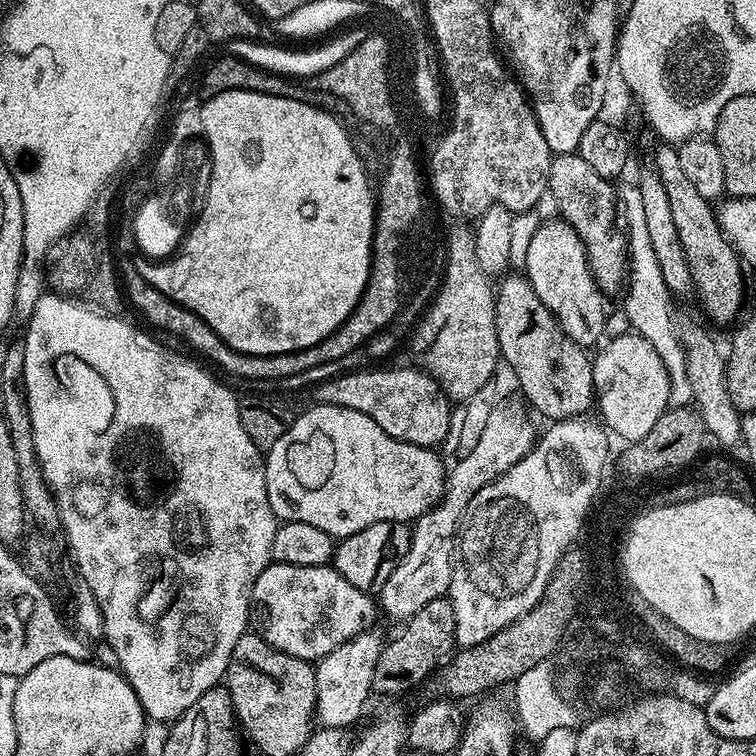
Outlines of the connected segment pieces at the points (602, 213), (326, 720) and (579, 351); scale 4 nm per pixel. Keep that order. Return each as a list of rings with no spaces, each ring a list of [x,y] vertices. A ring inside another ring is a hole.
[[[576,152],[553,155],[550,162],[548,192],[556,199],[561,219],[578,234],[587,250],[588,265],[597,286],[605,295],[619,293],[627,279],[627,237],[620,227],[618,196],[613,185],[597,174]],[[617,227],[620,227],[619,228]]]
[[[376,630],[359,632],[352,640],[347,640],[321,660],[315,661],[316,670],[316,715],[315,719],[326,728],[353,727],[352,723],[364,712],[364,703],[373,695],[374,665],[382,639]]]
[[[505,275],[495,289],[496,333],[503,363],[506,368],[508,364],[533,413],[541,412],[548,422],[583,417],[587,413],[584,411],[594,404],[589,353],[564,333],[554,314],[546,310],[542,298],[534,294],[527,276],[512,275],[516,276]]]

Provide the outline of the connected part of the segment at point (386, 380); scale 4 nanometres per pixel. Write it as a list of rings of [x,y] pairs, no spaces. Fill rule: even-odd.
[[[384,366],[373,367],[376,368],[373,372],[357,370],[347,372],[344,376],[335,376],[329,380],[324,380],[322,383],[315,385],[315,403],[358,410],[362,414],[366,414],[366,418],[374,418],[374,422],[378,422],[378,426],[382,426],[382,430],[386,430],[386,434],[390,434],[390,438],[401,440],[407,444],[430,449],[443,445],[445,438],[448,437],[452,408],[448,397],[440,389],[434,377],[415,366],[409,366],[409,368],[380,367]]]

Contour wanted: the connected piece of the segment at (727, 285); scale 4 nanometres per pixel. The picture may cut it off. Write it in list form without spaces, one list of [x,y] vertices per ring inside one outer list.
[[[668,142],[659,146],[661,148],[653,154],[651,163],[666,188],[667,197],[670,198],[670,210],[674,217],[674,227],[678,230],[678,242],[682,242],[686,262],[690,262],[694,296],[700,299],[701,310],[714,323],[731,325],[744,304],[745,269],[742,267],[742,261],[724,231],[720,229],[717,209],[709,200],[698,194],[697,187],[681,169],[677,149]]]

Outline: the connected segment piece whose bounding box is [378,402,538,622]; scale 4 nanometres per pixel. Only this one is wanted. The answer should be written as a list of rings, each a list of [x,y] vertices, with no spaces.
[[[497,402],[493,406],[482,438],[475,449],[466,458],[457,459],[450,468],[444,482],[444,498],[424,512],[411,525],[412,541],[410,550],[398,562],[394,574],[386,578],[380,587],[378,604],[388,616],[393,616],[397,622],[403,622],[408,617],[418,614],[426,602],[448,596],[448,587],[452,581],[452,561],[456,558],[456,532],[460,528],[460,519],[464,516],[466,506],[482,486],[494,482],[502,474],[510,470],[531,448],[538,443],[538,428],[532,425],[533,417],[523,403],[503,404]]]

